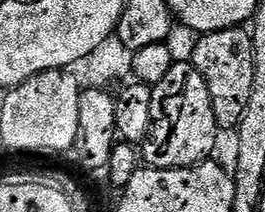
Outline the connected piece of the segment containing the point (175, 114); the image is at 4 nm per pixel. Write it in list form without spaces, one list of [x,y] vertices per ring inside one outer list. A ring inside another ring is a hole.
[[[176,62],[164,82],[153,85],[151,122],[144,160],[152,168],[191,168],[211,155],[220,129],[212,110],[212,94],[193,63]]]

